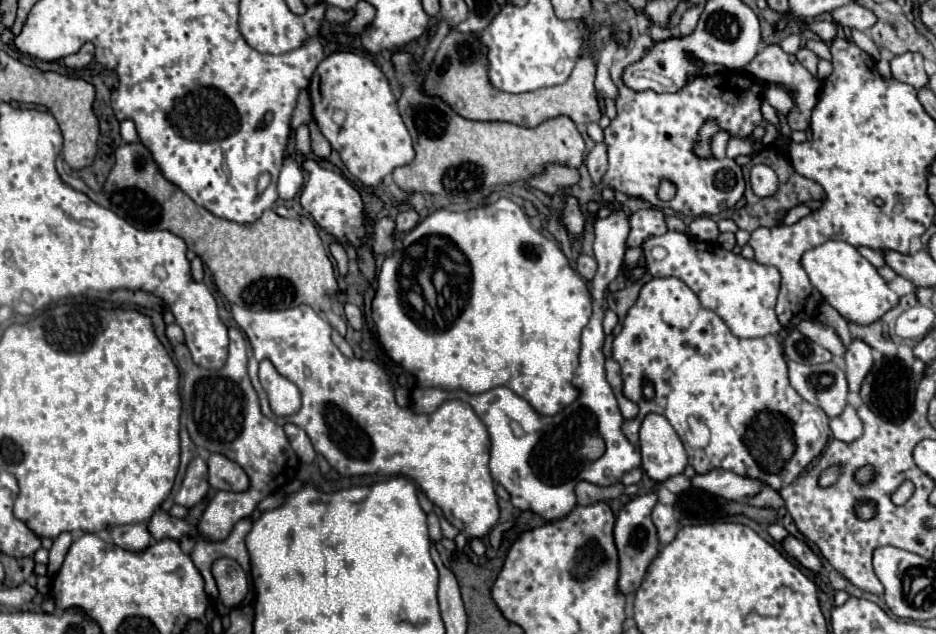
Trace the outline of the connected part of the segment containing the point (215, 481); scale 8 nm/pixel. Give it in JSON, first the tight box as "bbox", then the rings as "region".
{"bbox":[208,454,248,492],"region":[[[224,454],[208,456],[208,482],[216,490],[242,492],[248,488],[248,476],[244,474],[244,470]]]}

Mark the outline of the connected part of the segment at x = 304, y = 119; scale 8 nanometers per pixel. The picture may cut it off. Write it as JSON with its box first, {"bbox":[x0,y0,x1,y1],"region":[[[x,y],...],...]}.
{"bbox":[292,90,312,130],"region":[[[302,90],[300,96],[298,96],[298,106],[292,114],[292,128],[296,130],[298,126],[302,124],[308,124],[312,120],[312,114],[310,114],[310,98],[308,98],[308,92]]]}

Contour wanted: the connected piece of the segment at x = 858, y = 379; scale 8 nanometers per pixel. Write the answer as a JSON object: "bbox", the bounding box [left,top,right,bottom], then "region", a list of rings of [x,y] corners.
{"bbox":[844,338,872,392],"region":[[[854,338],[852,344],[846,348],[844,360],[846,360],[848,386],[850,386],[850,390],[858,392],[864,376],[868,374],[868,370],[872,366],[872,348],[864,340]]]}

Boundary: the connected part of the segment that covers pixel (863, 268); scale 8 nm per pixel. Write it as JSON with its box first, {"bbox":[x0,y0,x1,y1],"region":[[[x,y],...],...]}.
{"bbox":[802,240,898,322],"region":[[[828,240],[812,250],[808,250],[802,260],[802,268],[806,270],[812,286],[822,294],[822,298],[834,306],[846,320],[852,322],[874,322],[890,308],[898,304],[898,296],[888,288],[876,268],[858,254],[854,246],[840,240]]]}

